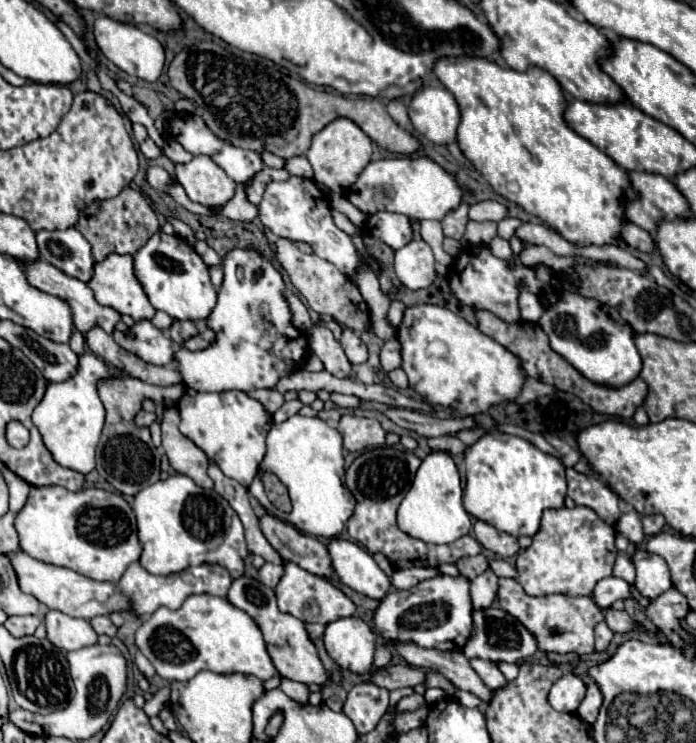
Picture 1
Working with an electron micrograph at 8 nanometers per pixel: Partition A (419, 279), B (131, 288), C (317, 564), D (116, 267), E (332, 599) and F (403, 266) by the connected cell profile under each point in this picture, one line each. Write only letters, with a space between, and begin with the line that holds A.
A F
B D
C
E

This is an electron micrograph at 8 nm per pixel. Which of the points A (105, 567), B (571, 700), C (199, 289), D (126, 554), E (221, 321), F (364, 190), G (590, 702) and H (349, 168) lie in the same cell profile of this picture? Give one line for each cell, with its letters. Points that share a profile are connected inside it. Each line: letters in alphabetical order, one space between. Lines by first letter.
A D
B
C
E
F
G
H

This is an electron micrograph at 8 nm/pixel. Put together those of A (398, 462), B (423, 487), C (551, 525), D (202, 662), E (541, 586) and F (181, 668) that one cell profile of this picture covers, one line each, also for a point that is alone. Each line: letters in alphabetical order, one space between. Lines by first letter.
A
B
C E
D F

